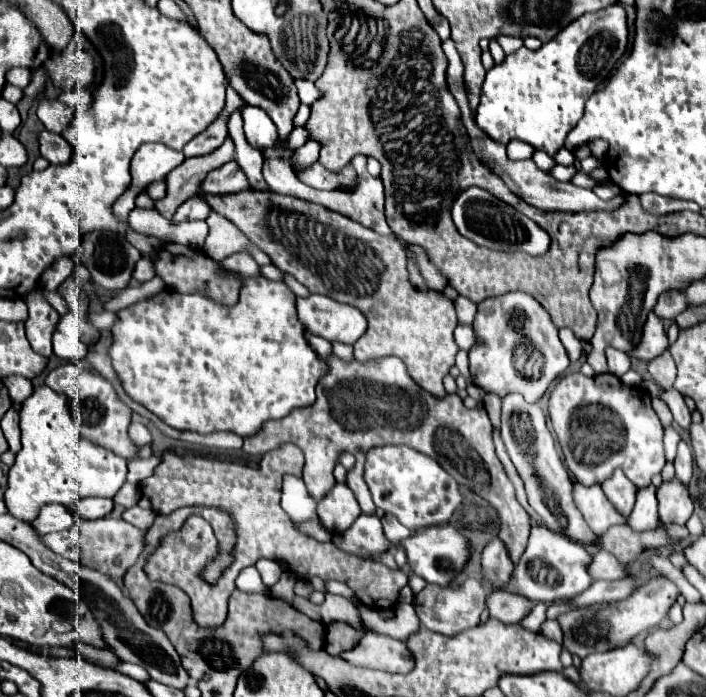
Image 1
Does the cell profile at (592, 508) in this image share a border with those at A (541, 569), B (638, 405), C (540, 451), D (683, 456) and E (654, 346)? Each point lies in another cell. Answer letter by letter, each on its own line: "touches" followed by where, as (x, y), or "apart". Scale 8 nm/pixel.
A: apart
B: touches (584, 484)
C: touches (580, 511)
D: apart
E: apart

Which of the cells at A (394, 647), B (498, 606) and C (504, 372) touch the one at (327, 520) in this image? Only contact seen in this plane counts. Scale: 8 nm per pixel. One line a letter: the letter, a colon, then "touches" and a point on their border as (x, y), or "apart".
A: apart
B: apart
C: apart

